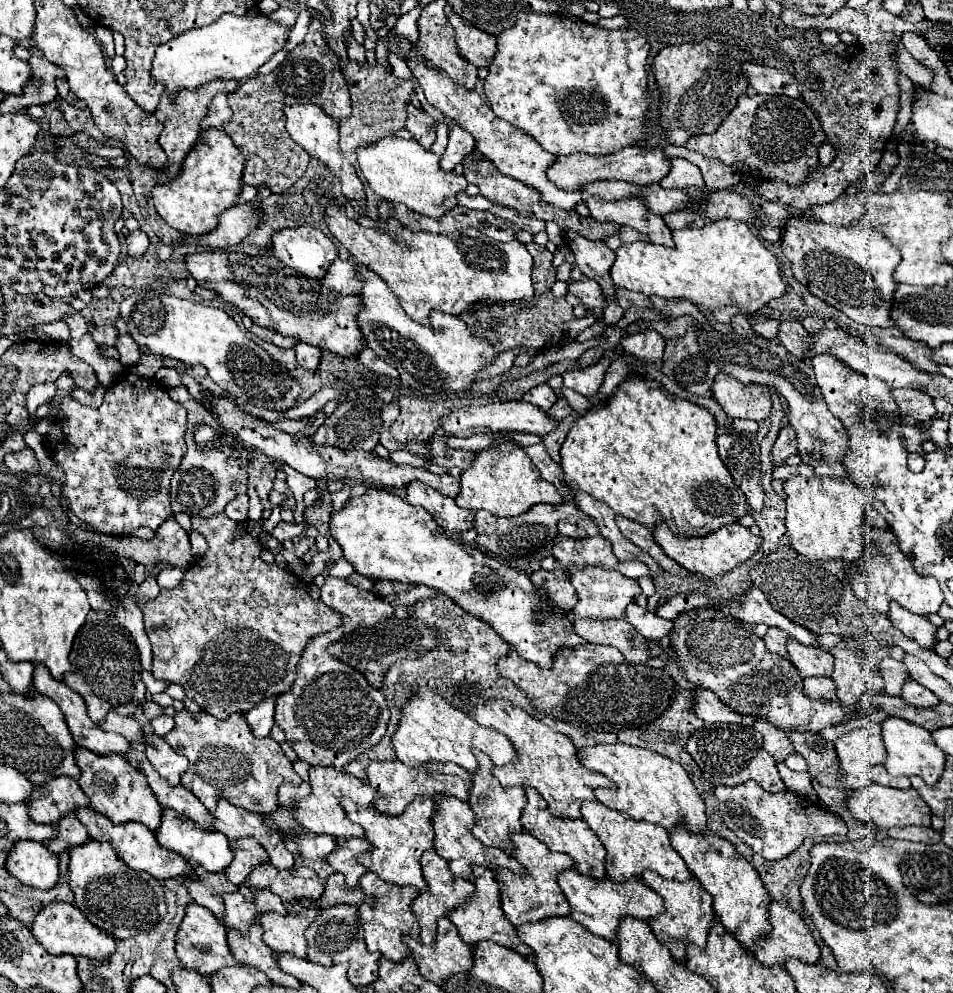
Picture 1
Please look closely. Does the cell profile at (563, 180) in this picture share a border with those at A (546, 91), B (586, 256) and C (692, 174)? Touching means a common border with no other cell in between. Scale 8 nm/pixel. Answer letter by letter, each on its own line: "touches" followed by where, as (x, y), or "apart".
A: touches (602, 155)
B: apart
C: touches (667, 172)

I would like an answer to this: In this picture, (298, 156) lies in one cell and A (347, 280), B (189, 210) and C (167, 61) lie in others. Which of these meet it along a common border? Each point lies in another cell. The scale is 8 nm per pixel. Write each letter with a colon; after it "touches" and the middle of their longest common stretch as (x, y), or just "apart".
A: apart
B: touches (237, 149)
C: touches (247, 78)

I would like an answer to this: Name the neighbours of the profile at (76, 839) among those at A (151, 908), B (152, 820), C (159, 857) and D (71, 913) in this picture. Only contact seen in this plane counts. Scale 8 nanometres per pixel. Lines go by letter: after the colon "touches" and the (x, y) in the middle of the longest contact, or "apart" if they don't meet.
A: touches (78, 845)
B: apart
C: touches (83, 825)
D: apart

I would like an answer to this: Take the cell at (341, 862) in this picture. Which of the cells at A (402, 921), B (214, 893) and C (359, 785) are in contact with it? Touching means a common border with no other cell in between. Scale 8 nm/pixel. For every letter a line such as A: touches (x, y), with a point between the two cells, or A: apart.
A: touches (361, 876)
B: apart
C: touches (351, 838)

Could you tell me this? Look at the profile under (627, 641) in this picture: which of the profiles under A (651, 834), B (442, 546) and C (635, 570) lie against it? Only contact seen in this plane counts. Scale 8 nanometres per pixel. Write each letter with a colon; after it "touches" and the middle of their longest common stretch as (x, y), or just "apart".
A: apart
B: touches (577, 633)
C: apart

